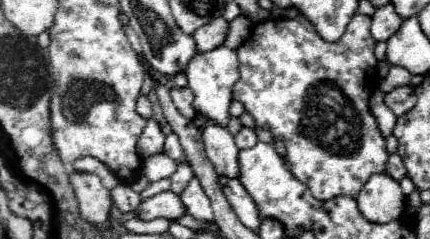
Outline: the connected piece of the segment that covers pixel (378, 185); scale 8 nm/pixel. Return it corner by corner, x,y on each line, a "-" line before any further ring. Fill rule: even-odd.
376,173
368,179
356,197
362,215
372,223
388,223
398,219
404,211
404,193
400,183
388,173

